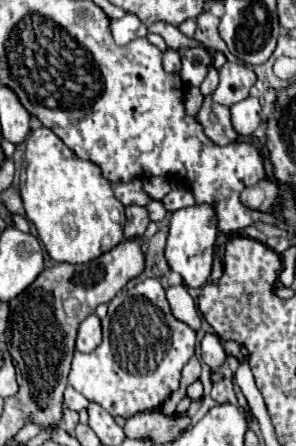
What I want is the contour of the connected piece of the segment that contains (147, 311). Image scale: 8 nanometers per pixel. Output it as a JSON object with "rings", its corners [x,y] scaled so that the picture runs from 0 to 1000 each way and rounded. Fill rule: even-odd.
{"rings":[[[493,623],[453,646],[412,650],[345,713],[345,771],[304,789],[257,789],[230,843],[236,865],[338,906],[378,933],[439,937],[473,919],[514,919],[574,892],[608,861],[608,834],[655,798],[662,744],[588,713],[554,646],[527,623]]]}

